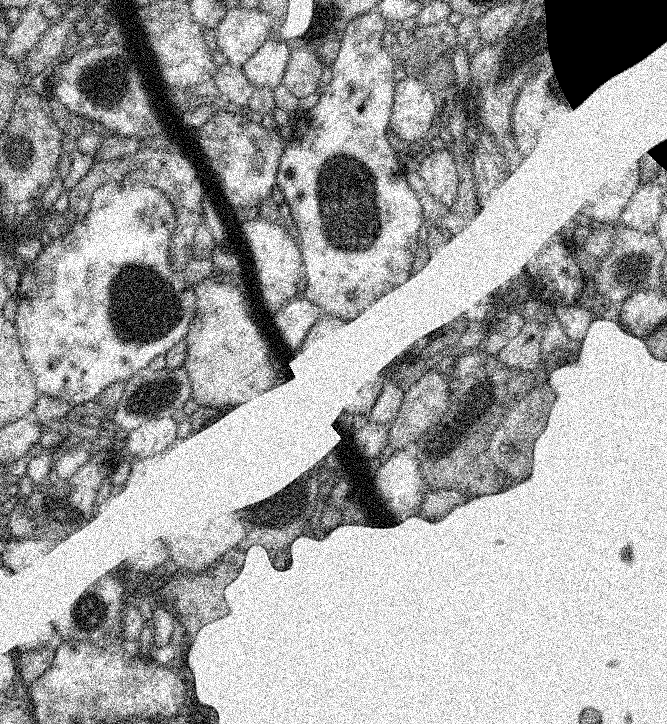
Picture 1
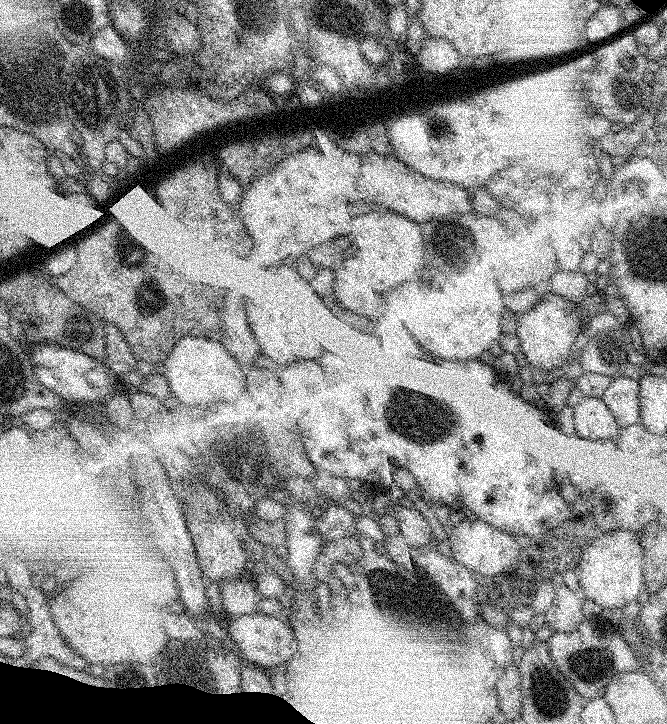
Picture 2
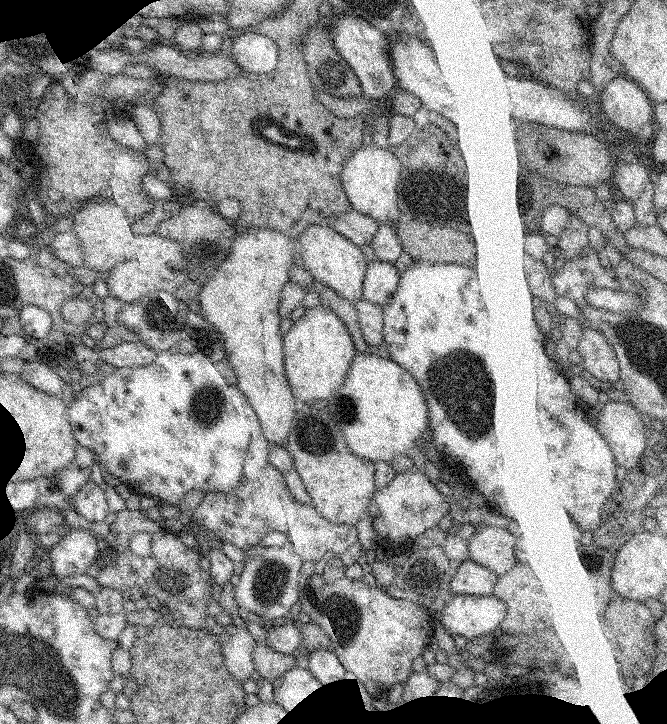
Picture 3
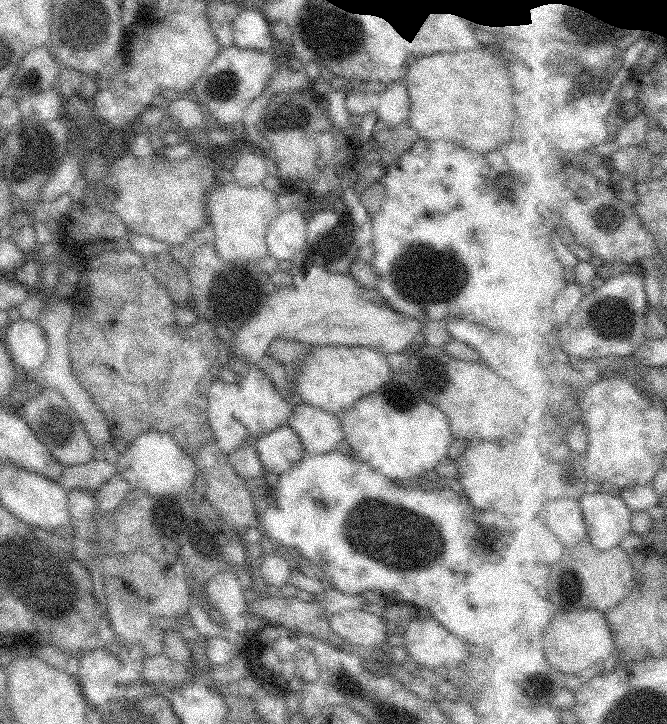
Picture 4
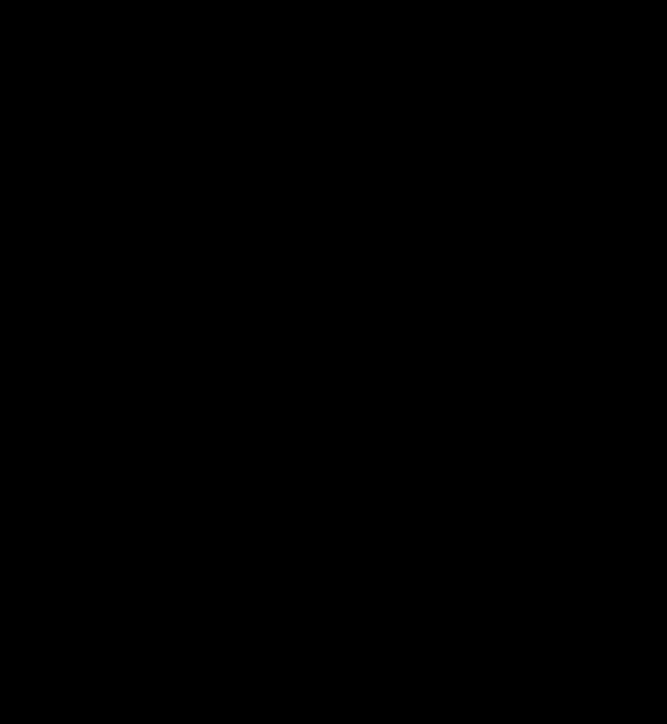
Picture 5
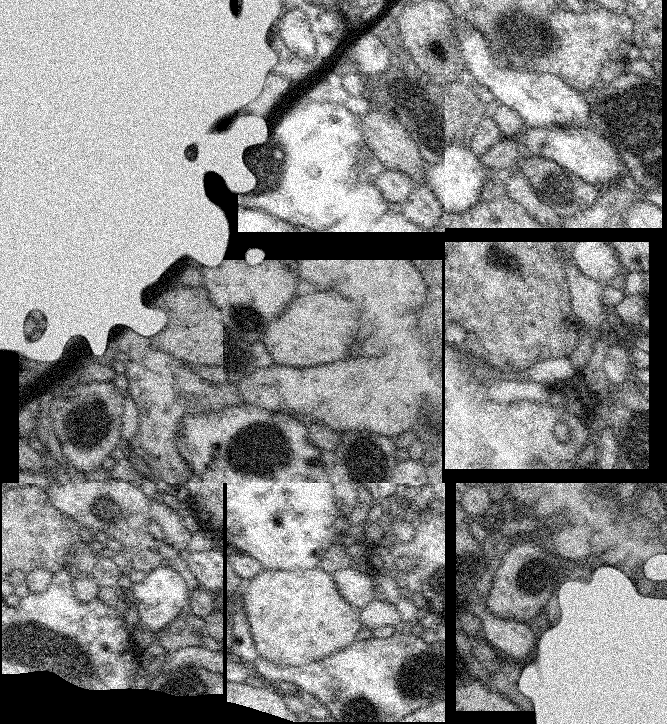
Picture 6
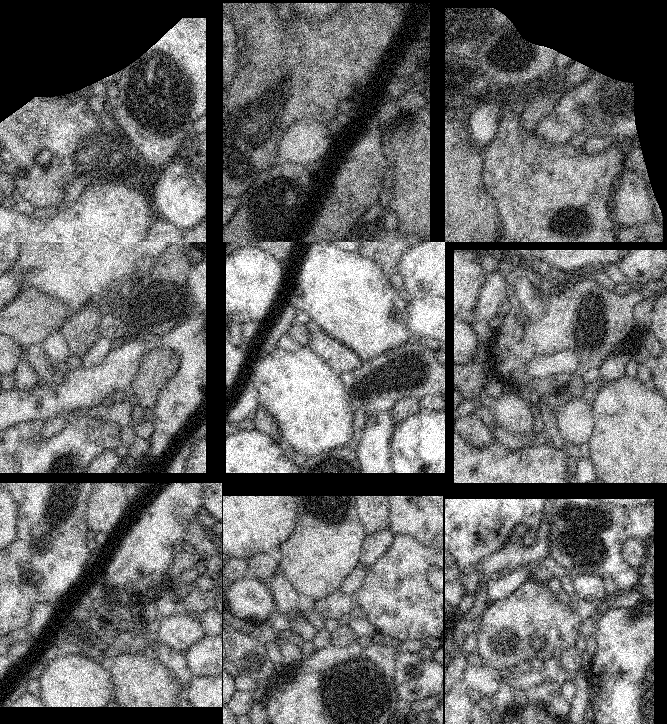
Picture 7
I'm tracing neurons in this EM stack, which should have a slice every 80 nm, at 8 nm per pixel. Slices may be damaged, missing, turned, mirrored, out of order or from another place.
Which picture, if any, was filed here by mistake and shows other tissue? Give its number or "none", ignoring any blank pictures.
none

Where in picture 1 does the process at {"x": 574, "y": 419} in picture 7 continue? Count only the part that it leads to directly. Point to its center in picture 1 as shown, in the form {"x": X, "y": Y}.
{"x": 12, "y": 441}

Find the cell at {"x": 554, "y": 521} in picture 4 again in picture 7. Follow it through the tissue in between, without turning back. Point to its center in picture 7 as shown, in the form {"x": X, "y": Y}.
{"x": 214, "y": 656}

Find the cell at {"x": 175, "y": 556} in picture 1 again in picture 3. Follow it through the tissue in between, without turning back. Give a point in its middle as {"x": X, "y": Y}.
{"x": 110, "y": 234}

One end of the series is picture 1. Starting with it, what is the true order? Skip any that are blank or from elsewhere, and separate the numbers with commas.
1, 4, 6, 3, 2, 7

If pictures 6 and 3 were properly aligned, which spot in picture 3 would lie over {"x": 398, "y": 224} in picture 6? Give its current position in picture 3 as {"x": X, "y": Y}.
{"x": 352, "y": 256}

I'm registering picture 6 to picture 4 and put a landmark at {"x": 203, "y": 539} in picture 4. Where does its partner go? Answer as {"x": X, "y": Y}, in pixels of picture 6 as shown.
{"x": 410, "y": 98}

